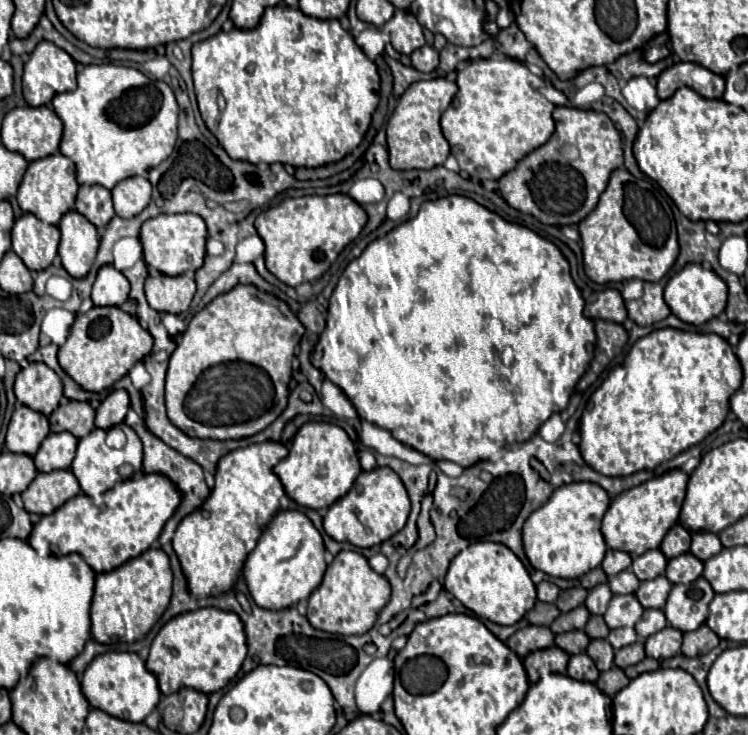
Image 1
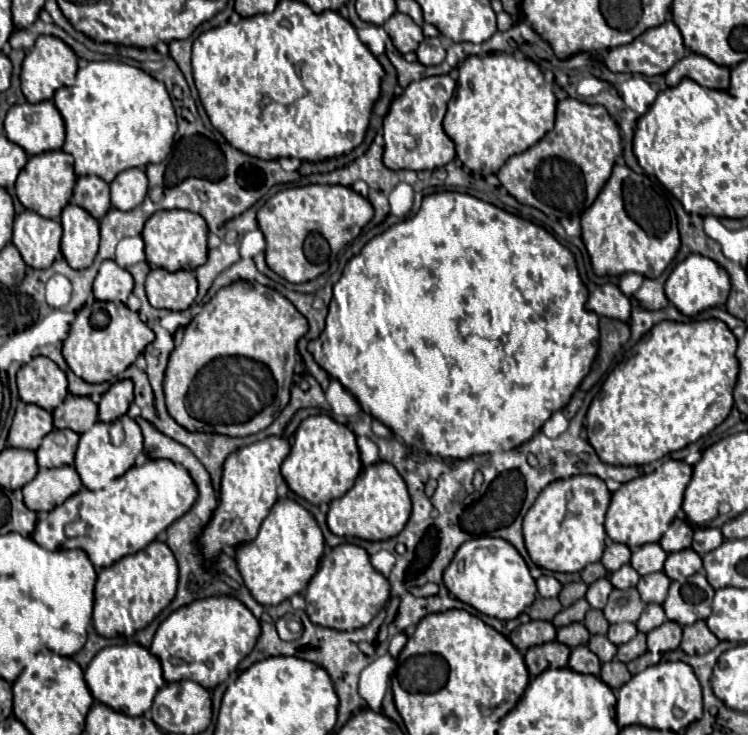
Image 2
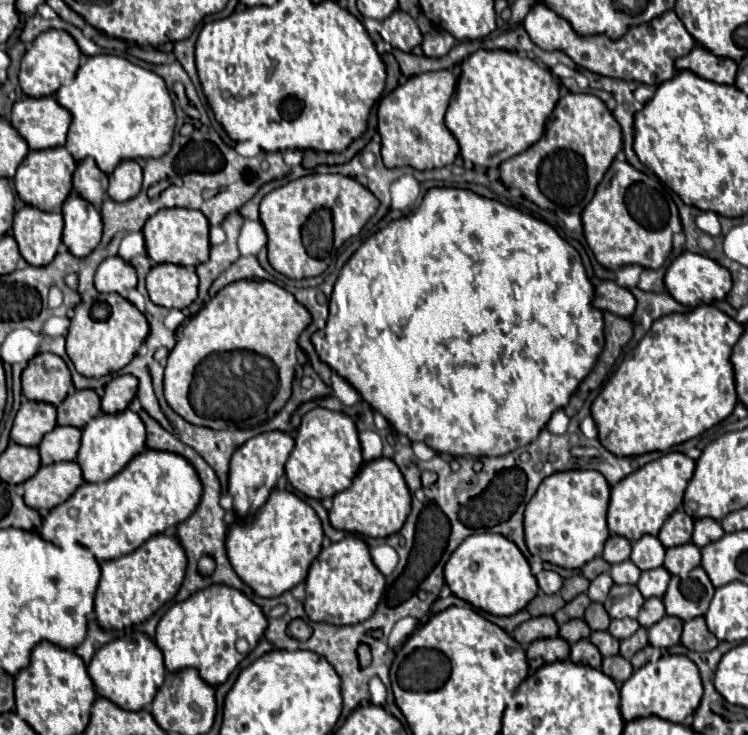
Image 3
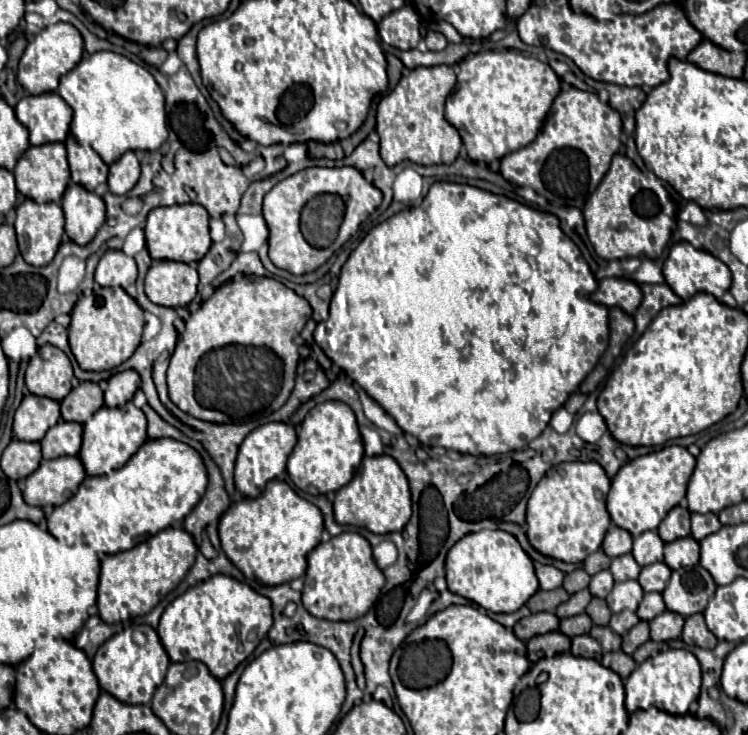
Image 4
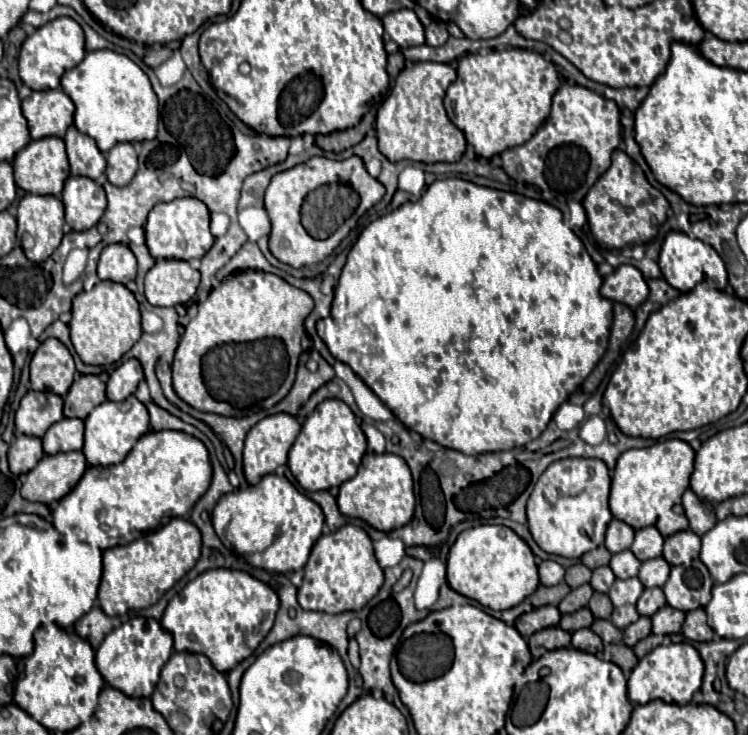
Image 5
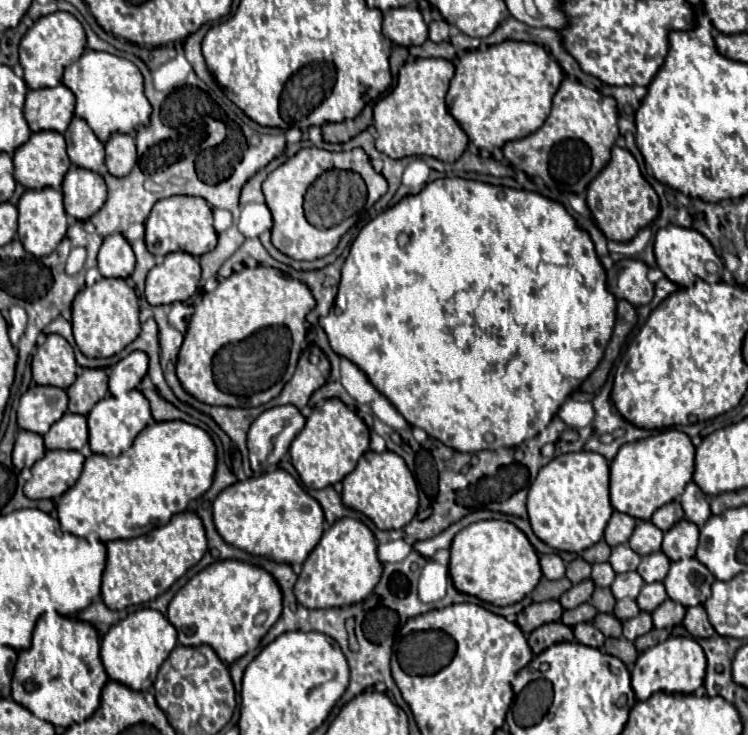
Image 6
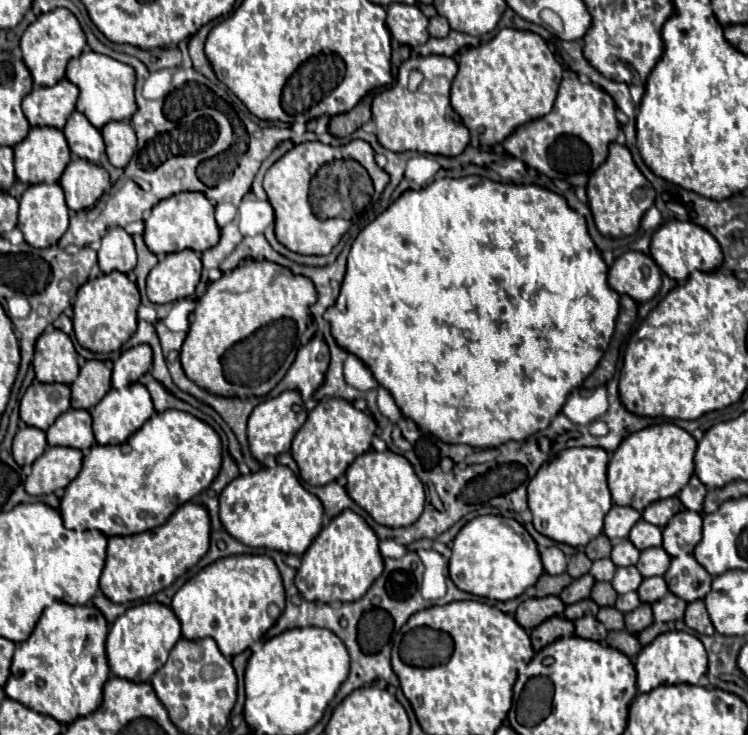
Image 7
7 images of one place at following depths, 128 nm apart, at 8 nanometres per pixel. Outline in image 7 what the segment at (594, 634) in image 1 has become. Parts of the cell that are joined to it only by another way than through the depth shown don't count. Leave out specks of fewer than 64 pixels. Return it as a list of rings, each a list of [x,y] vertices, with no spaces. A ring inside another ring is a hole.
[[[596,582],[592,588],[592,600],[596,600],[598,606],[614,606],[618,594],[612,588],[610,582]]]

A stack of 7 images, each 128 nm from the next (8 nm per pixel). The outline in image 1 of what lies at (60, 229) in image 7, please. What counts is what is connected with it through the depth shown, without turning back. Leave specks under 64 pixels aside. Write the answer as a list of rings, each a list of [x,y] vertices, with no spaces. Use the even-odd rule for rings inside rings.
[[[24,214],[12,228],[12,250],[32,272],[40,272],[52,264],[58,242],[60,230],[42,222],[34,214]]]

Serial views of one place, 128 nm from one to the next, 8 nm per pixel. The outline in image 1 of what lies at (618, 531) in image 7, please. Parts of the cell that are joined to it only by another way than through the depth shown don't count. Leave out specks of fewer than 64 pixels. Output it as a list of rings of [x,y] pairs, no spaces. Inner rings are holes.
[[[608,550],[608,552],[606,552],[606,558],[604,558],[604,562],[602,562],[602,568],[604,568],[604,572],[606,572],[608,576],[616,576],[618,572],[630,568],[630,564],[632,564],[630,554],[620,552],[620,550]]]

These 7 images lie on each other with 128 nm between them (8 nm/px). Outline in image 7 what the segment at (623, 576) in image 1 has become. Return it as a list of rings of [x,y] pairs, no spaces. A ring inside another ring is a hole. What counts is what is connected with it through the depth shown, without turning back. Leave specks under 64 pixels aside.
[[[620,540],[614,548],[612,548],[612,562],[616,566],[632,566],[638,562],[640,552],[636,550],[636,546],[630,540]]]

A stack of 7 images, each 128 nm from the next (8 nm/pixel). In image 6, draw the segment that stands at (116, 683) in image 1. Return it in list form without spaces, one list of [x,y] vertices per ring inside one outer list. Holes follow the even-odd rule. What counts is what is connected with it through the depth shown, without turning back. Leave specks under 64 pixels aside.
[[[142,608],[128,614],[124,620],[114,624],[100,644],[100,658],[110,680],[120,682],[132,690],[148,690],[160,664],[176,648],[176,628],[166,620],[164,614],[152,608]]]

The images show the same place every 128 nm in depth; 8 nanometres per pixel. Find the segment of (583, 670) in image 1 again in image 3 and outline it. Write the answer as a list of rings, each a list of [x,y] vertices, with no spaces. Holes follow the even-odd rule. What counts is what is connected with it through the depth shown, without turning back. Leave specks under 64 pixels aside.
[[[578,640],[576,644],[572,644],[570,660],[574,664],[584,664],[584,666],[590,666],[590,668],[600,668],[602,656],[600,656],[598,648],[590,640]]]

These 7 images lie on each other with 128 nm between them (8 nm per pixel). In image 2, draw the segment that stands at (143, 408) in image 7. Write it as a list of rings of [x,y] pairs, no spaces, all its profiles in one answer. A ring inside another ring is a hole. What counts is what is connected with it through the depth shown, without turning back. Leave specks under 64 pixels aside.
[[[122,416],[120,420],[122,420],[124,432],[126,432],[126,440],[120,446],[110,444],[110,436],[108,436],[110,424],[104,424],[104,422],[96,422],[88,432],[84,432],[80,436],[80,444],[78,444],[78,450],[76,450],[74,468],[76,468],[82,484],[88,490],[100,490],[108,482],[112,482],[114,478],[122,476],[128,468],[134,466],[136,456],[142,452],[142,432],[140,432],[140,426],[130,416]]]

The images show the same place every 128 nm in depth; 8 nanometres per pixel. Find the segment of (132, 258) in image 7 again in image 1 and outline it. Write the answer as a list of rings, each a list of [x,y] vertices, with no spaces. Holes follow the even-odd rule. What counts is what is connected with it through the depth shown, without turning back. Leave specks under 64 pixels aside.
[[[102,266],[92,286],[94,306],[122,306],[128,300],[130,282],[114,266]]]

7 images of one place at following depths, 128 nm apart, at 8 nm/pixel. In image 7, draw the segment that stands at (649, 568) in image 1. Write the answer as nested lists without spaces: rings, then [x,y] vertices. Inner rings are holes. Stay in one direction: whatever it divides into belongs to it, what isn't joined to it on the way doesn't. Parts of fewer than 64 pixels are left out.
[[[640,520],[640,522],[636,522],[632,526],[628,540],[642,552],[646,548],[662,544],[662,530],[658,526],[654,526],[654,524],[648,524],[646,520]]]

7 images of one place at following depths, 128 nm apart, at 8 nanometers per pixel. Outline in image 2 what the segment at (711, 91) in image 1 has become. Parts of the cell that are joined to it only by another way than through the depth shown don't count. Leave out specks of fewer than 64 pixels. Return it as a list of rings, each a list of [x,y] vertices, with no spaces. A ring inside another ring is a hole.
[[[686,54],[666,74],[666,86],[676,86],[682,78],[690,78],[696,84],[712,90],[728,90],[730,86],[730,70],[700,54]]]

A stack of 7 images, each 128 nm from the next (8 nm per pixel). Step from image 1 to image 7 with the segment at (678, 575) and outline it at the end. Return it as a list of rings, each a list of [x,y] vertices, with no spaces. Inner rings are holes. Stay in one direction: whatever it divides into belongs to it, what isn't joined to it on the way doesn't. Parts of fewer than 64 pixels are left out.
[[[682,510],[662,528],[662,534],[664,534],[662,548],[670,556],[692,554],[702,538],[702,516],[690,510]]]

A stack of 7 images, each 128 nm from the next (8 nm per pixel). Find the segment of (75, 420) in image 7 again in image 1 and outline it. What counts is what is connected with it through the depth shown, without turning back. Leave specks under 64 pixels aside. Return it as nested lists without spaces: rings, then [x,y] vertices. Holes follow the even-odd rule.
[[[70,432],[48,434],[46,440],[42,442],[40,450],[34,456],[34,464],[36,464],[38,472],[68,470],[74,460],[76,444],[78,444],[78,438],[72,436]]]

